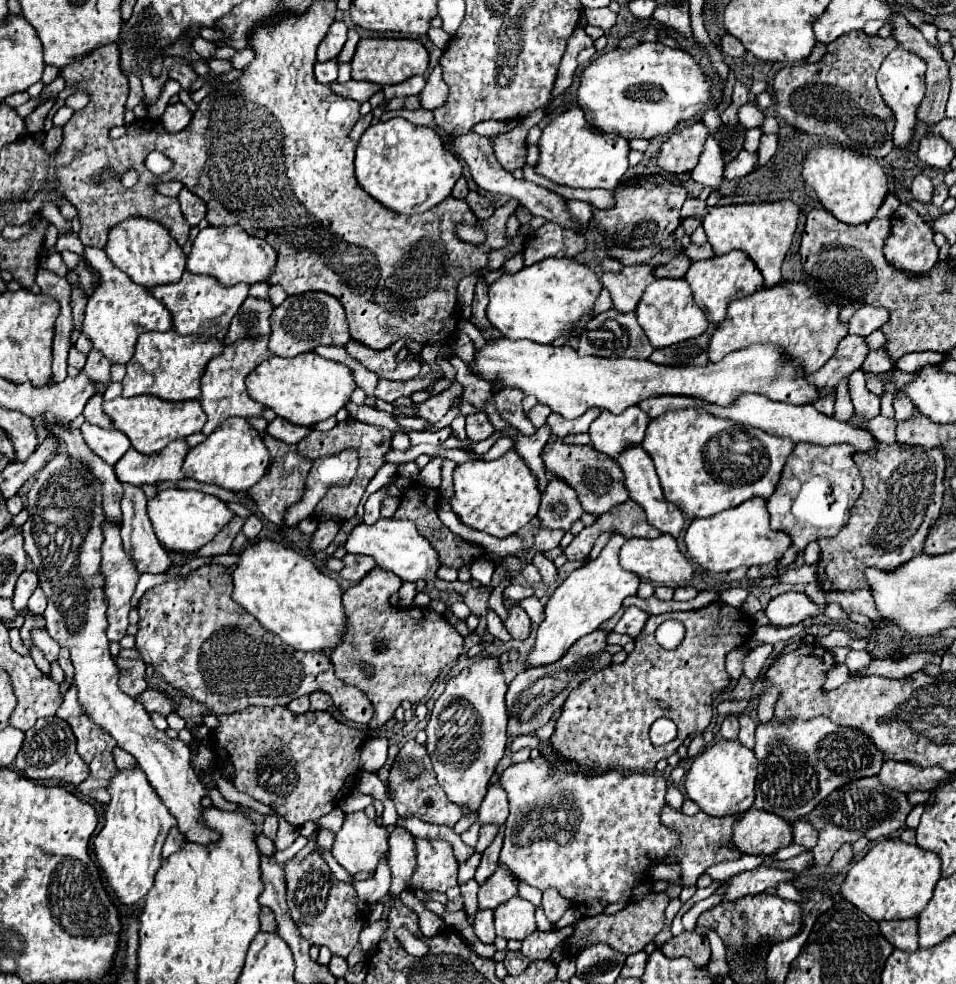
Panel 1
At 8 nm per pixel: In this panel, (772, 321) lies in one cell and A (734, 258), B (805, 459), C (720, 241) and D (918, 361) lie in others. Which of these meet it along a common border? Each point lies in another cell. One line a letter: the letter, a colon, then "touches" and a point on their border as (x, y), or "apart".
A: touches (734, 300)
B: apart
C: touches (773, 285)
D: apart

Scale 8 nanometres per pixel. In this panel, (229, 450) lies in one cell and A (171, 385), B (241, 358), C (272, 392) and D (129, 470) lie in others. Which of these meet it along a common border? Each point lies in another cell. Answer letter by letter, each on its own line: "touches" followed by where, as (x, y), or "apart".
A: apart
B: touches (225, 420)
C: apart
D: touches (183, 463)

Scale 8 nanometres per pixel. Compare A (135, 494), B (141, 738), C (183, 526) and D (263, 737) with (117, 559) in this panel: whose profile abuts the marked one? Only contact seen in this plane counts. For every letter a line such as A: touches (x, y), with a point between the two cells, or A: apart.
A: touches (126, 554)
B: touches (104, 582)
C: apart
D: apart

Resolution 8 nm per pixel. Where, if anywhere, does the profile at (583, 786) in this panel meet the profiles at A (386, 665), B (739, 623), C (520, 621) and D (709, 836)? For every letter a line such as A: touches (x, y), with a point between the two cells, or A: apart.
A: apart
B: touches (628, 771)
C: apart
D: touches (669, 828)

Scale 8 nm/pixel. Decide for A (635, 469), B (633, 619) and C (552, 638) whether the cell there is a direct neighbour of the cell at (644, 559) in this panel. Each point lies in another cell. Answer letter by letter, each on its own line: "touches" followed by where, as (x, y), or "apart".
A: touches (669, 534)
B: apart
C: touches (621, 563)

